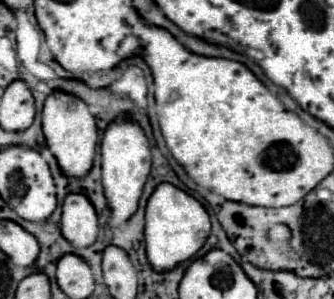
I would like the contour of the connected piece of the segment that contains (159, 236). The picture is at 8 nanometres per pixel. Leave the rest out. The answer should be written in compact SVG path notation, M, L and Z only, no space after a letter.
M170 183L156 187L146 205L146 255L154 271L166 273L172 271L178 263L194 257L210 235L210 217L206 209L188 193L180 191Z

